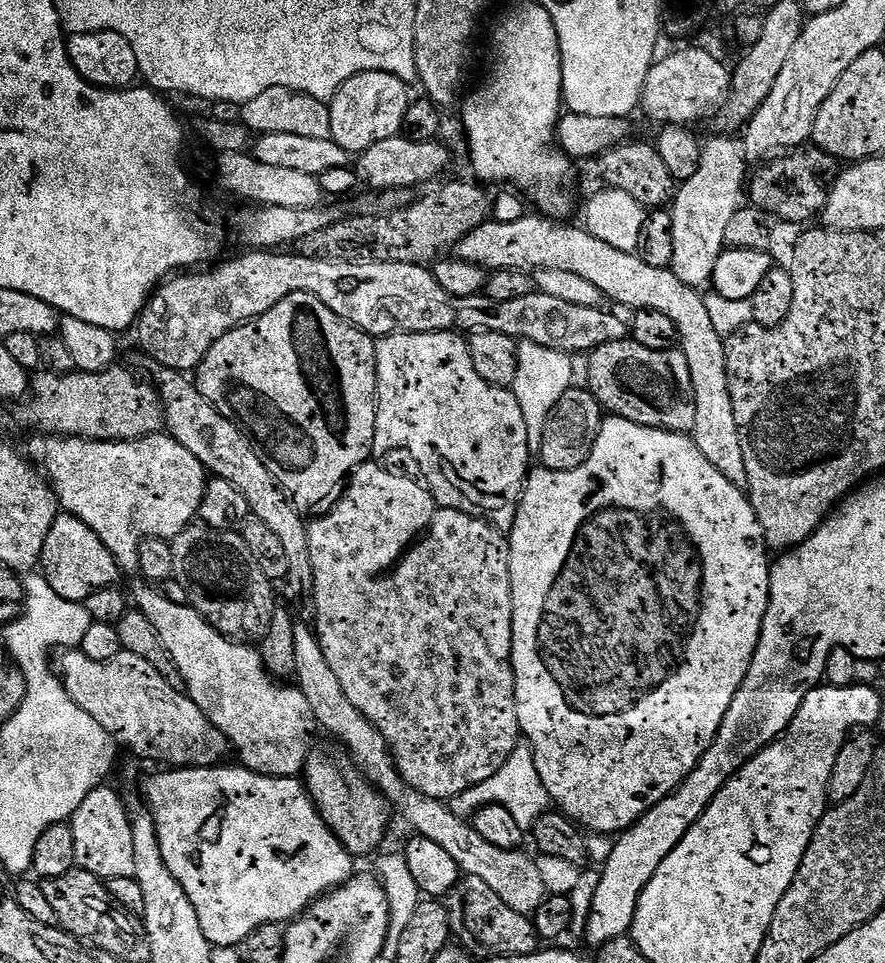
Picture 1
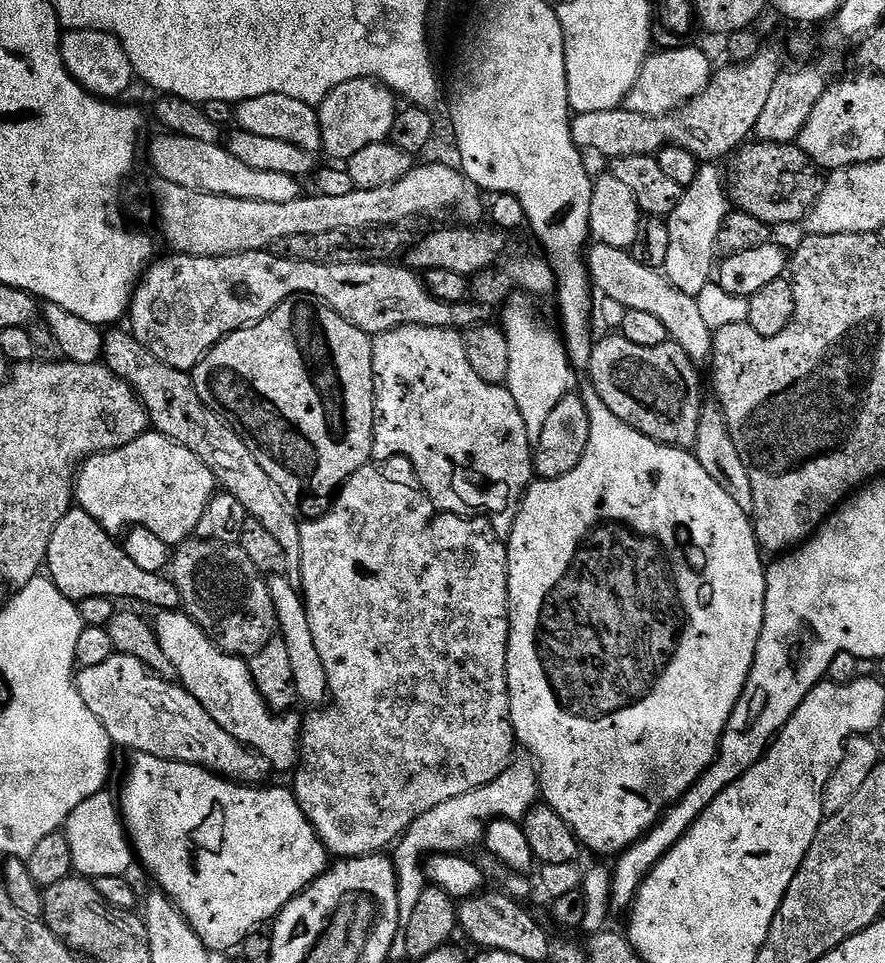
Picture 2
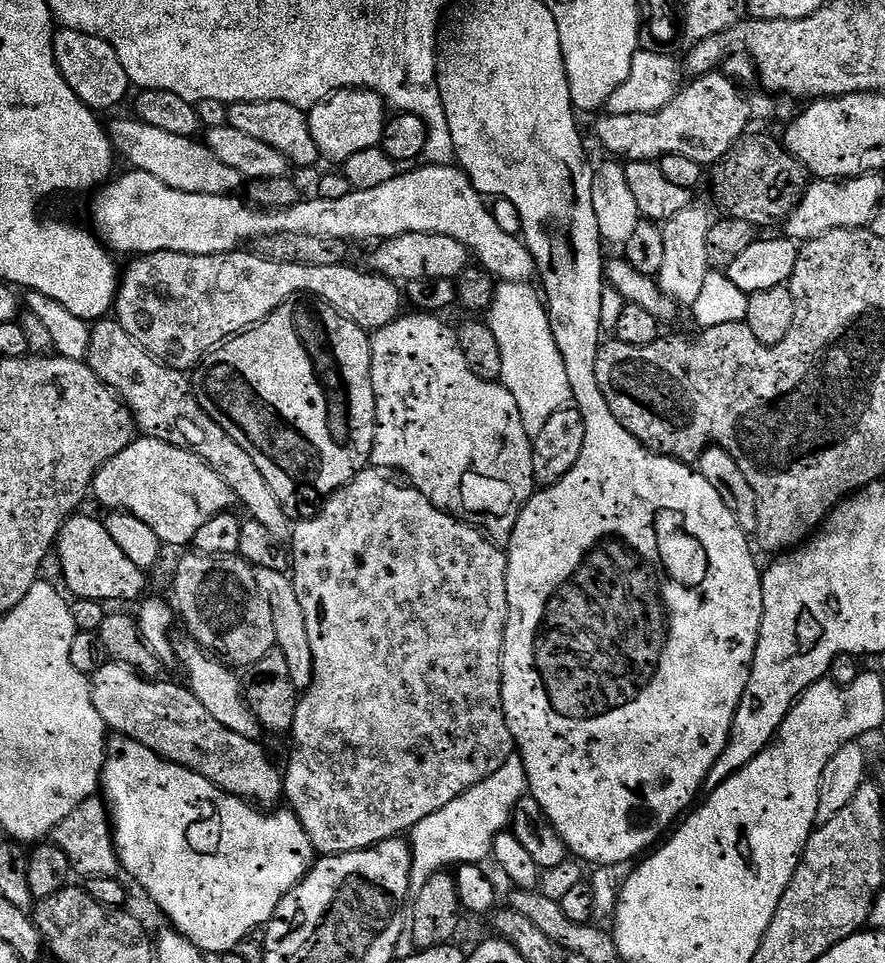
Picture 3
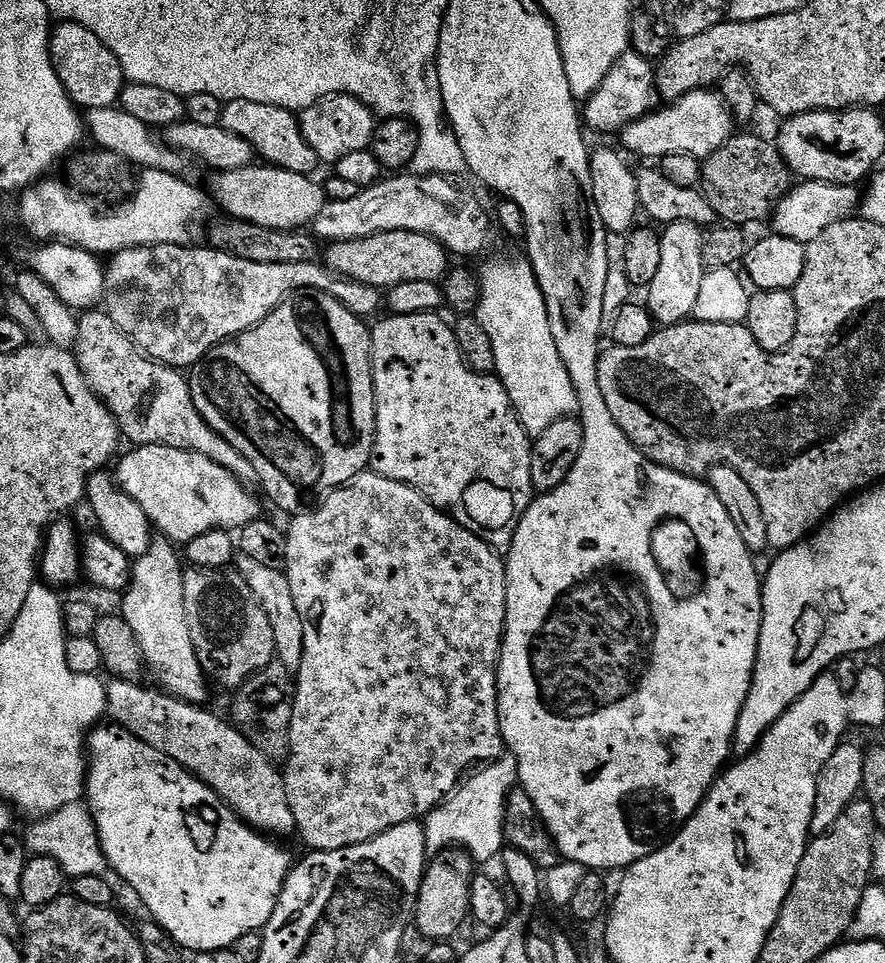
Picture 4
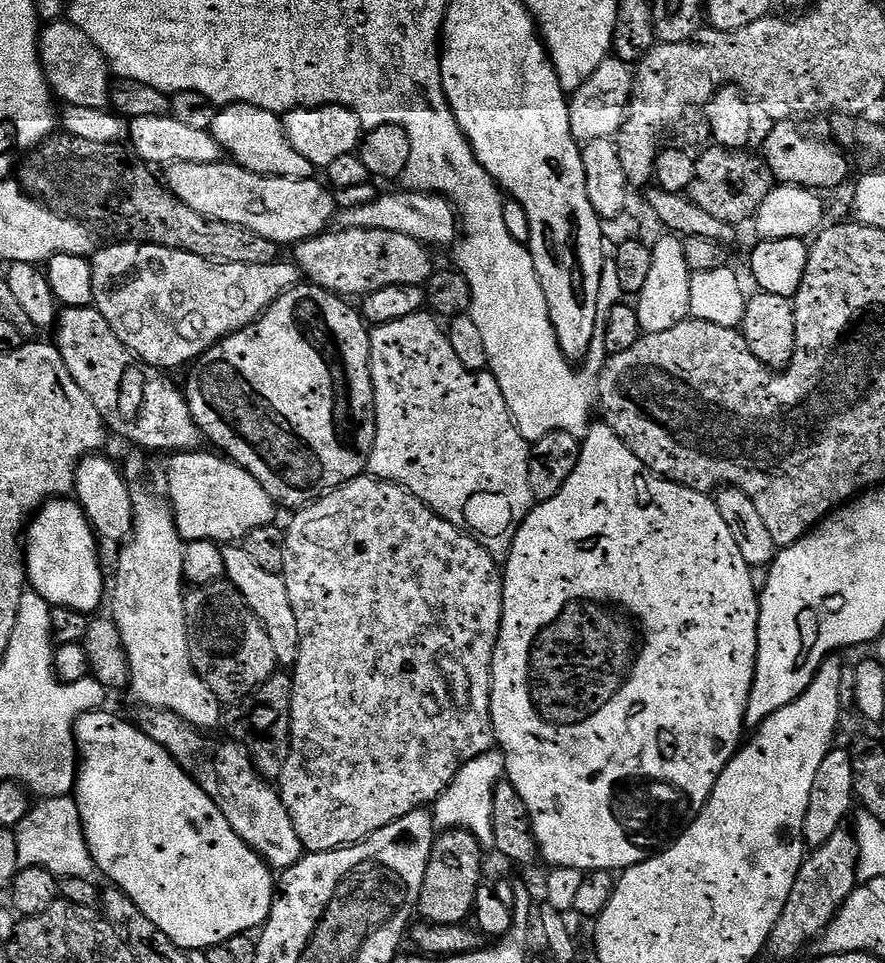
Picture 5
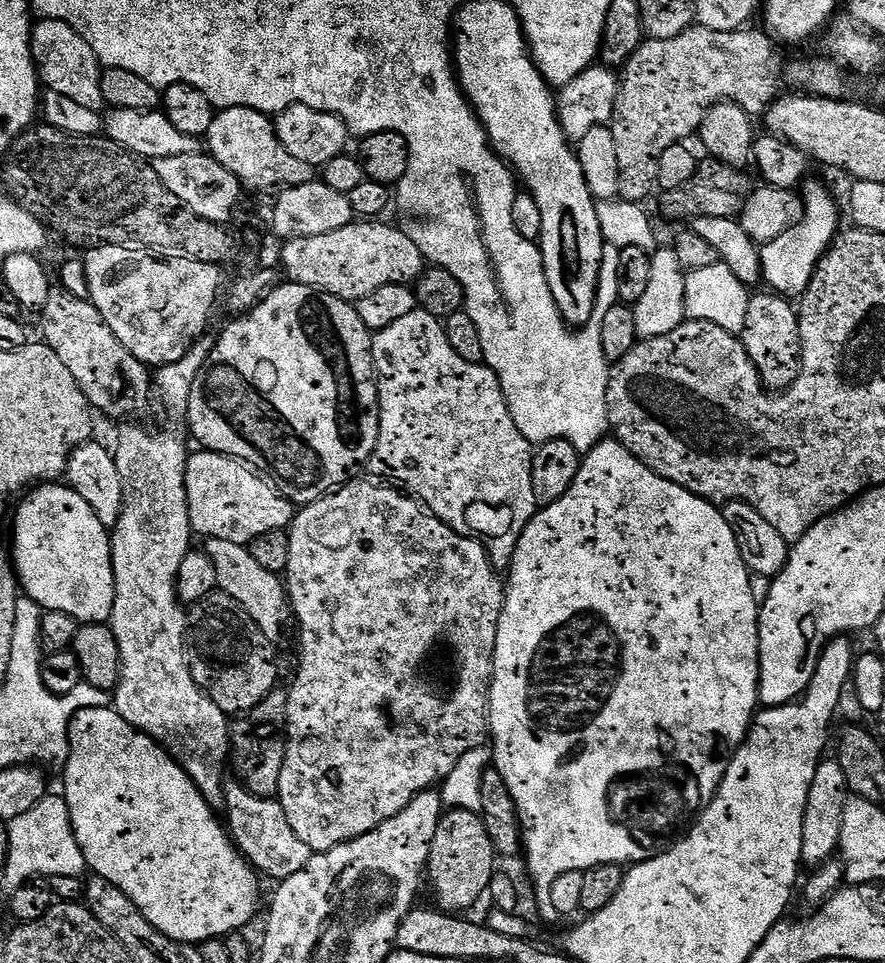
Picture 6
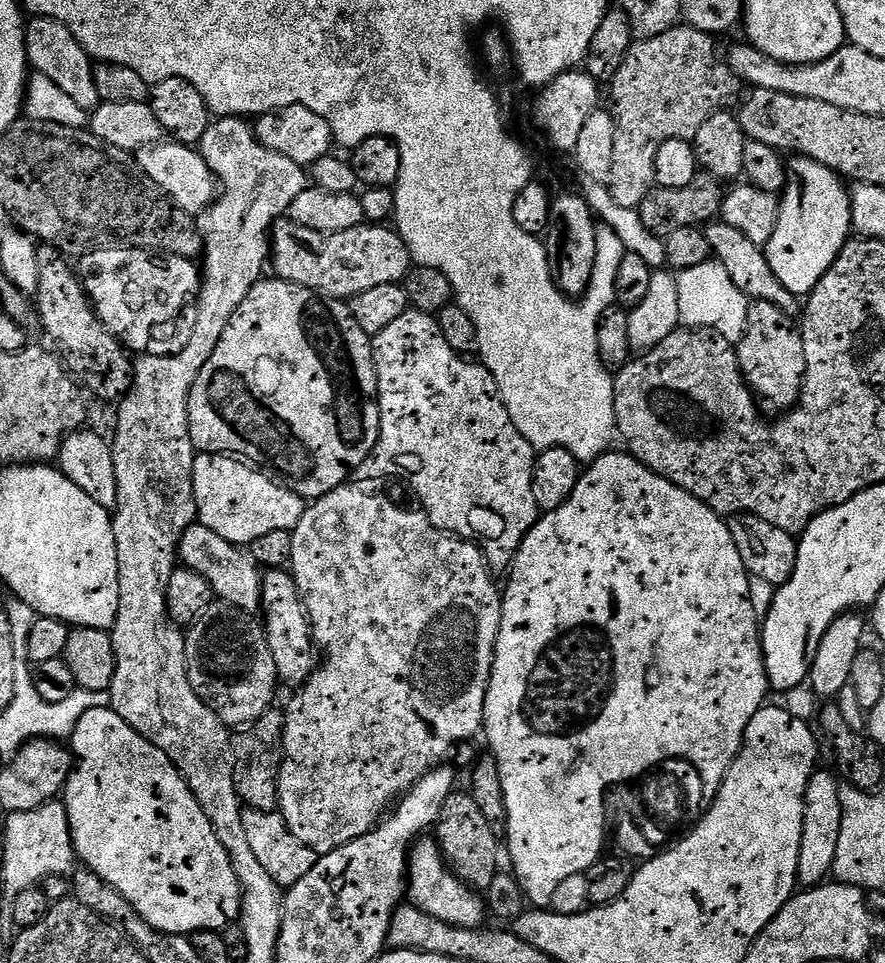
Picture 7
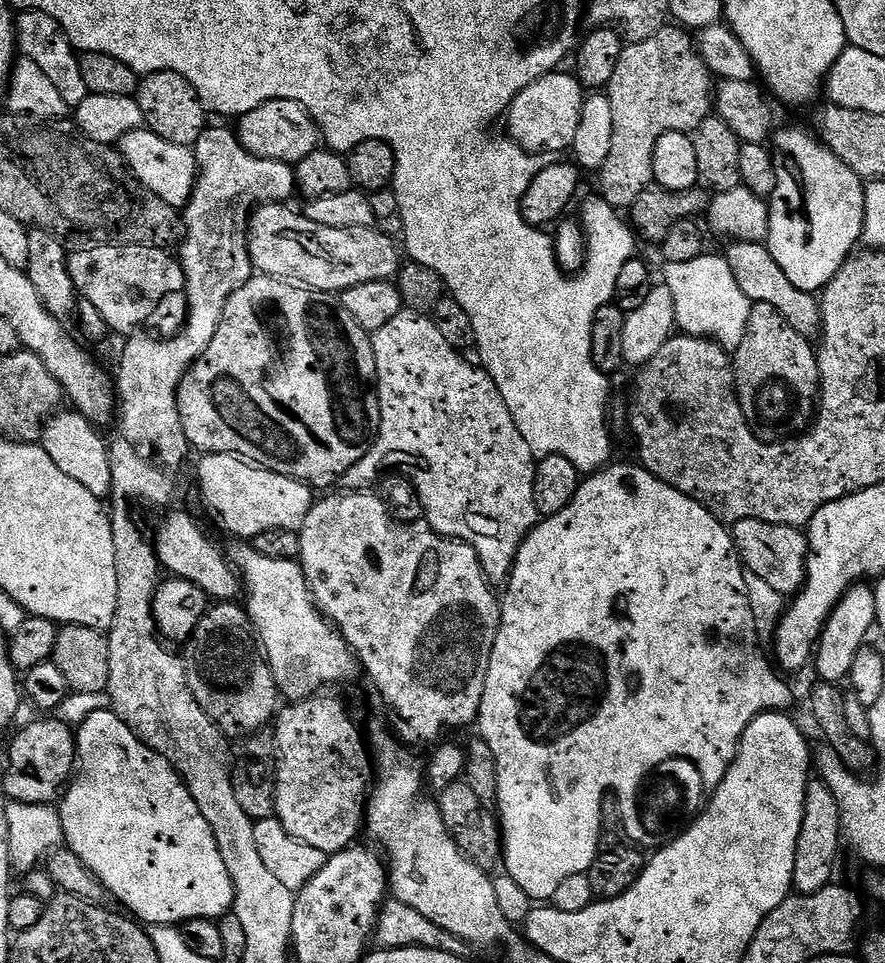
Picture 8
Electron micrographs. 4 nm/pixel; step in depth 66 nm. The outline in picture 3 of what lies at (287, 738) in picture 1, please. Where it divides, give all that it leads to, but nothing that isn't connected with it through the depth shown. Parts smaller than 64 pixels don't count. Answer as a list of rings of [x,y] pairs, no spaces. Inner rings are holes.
[[[184,638],[181,644],[179,641],[175,645],[175,649],[179,665],[183,665],[188,674],[187,687],[191,688],[192,694],[198,698],[198,702],[202,702],[202,706],[206,706],[209,714],[217,722],[222,722],[222,726],[226,726],[226,730],[234,730],[234,734],[242,734],[242,738],[259,741],[260,736],[262,736],[262,729],[260,723],[256,721],[255,714],[244,700],[241,677],[236,677],[239,675],[223,660],[209,656],[202,646],[198,646],[196,640]]]

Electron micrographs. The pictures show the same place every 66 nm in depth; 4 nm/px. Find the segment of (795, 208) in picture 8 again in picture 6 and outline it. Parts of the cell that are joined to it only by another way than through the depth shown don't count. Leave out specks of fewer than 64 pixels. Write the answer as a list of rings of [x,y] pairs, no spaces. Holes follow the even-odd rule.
[[[808,178],[803,181],[802,215],[778,238],[760,248],[760,271],[762,280],[773,293],[785,298],[799,298],[810,286],[810,278],[816,273],[816,267],[822,257],[828,254],[828,248],[841,231],[840,208],[832,197],[832,192],[824,184]]]

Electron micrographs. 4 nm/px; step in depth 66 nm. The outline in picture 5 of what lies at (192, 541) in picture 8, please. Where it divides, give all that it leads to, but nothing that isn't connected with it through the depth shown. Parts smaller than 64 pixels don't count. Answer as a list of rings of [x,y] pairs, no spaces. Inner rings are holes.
[[[242,546],[224,548],[224,575],[246,598],[248,609],[262,622],[266,634],[270,634],[270,642],[274,645],[274,658],[281,669],[288,670],[298,662],[300,639],[298,638],[298,618],[294,614],[294,606],[290,606],[290,594],[286,594],[286,582],[281,574],[270,574],[260,569],[250,554]]]

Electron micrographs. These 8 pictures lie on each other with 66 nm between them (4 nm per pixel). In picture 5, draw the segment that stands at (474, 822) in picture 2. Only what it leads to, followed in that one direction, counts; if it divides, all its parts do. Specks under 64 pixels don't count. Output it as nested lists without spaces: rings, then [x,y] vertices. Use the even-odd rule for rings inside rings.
[[[499,750],[467,760],[462,770],[458,770],[454,782],[450,782],[448,789],[435,802],[434,819],[437,829],[464,828],[474,834],[474,838],[478,838],[481,848],[491,849],[494,845],[494,790],[505,776],[504,754]]]

